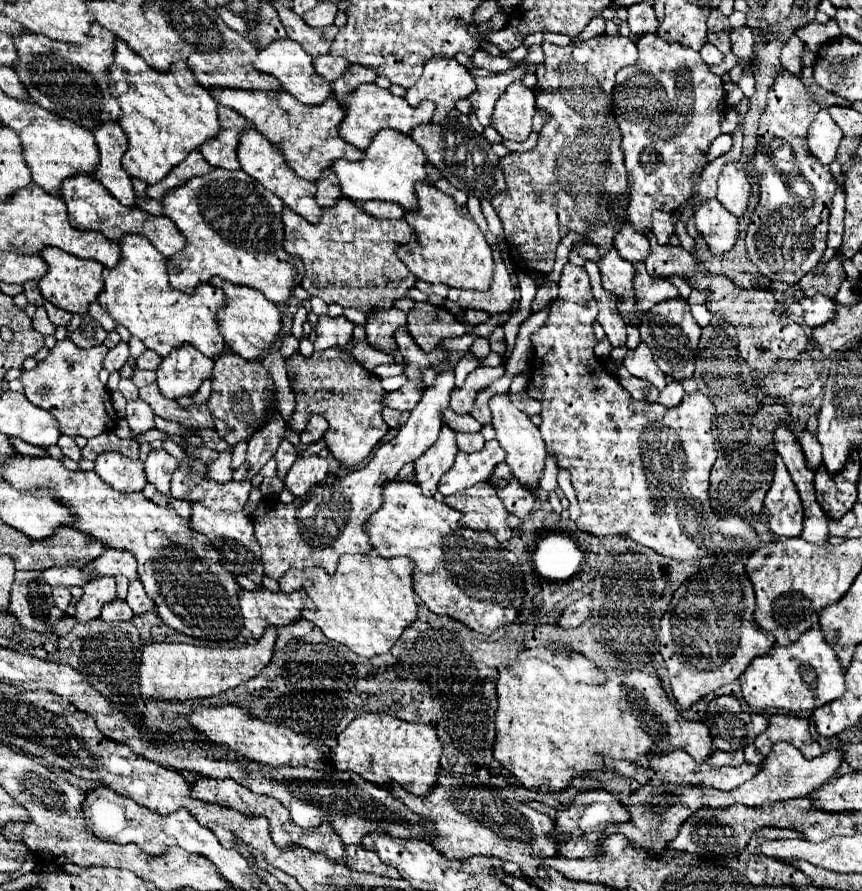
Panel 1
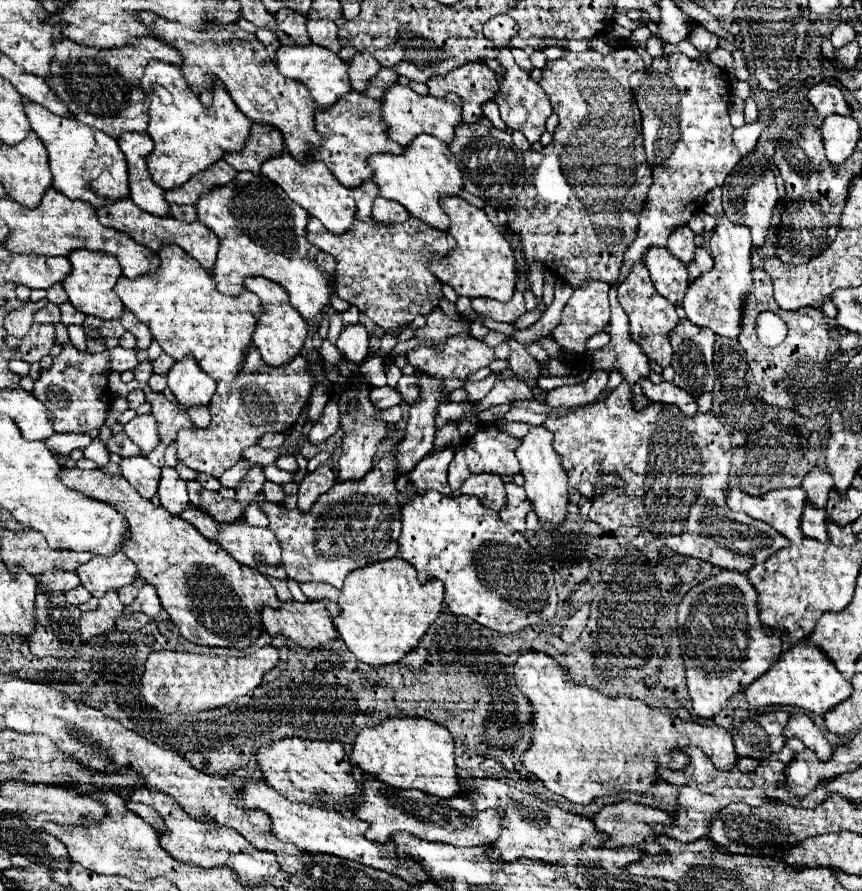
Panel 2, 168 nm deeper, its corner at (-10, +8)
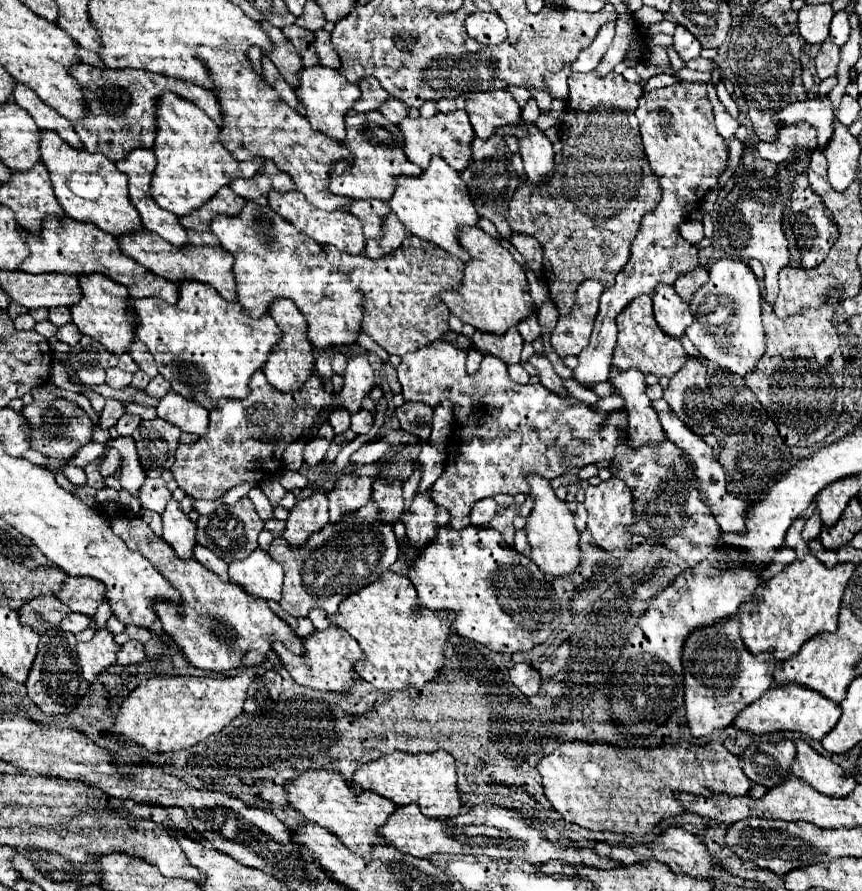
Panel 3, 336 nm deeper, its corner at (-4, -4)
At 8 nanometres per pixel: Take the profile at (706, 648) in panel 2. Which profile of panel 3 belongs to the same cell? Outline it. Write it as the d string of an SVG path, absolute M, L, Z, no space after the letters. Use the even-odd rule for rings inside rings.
M739 619L723 621L721 625L699 629L697 633L689 635L683 651L683 669L685 669L685 711L689 731L693 737L705 737L711 735L715 729L725 729L733 725L735 717L745 707L755 703L773 685L773 663L765 663L745 649L739 635Z

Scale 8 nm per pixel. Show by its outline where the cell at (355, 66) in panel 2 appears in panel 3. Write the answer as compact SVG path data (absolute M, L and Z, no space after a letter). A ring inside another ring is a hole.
M367 77L359 83L361 87L361 99L355 103L355 111L357 113L369 113L369 111L377 111L387 99L389 93L379 85L377 79Z

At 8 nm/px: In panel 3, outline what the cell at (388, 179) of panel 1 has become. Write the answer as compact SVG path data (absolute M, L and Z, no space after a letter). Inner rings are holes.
M433 157L429 169L423 171L421 177L401 177L397 191L389 201L389 207L405 225L405 229L409 229L409 233L421 237L423 241L435 243L447 253L459 257L463 263L469 261L469 253L461 247L457 235L463 225L477 227L481 217L475 211L475 205L469 197L469 189L461 181L461 175L451 169L441 157Z

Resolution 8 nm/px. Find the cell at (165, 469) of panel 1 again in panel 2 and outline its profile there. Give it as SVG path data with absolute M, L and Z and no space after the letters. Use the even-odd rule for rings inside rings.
M161 467L157 495L161 499L161 505L173 515L179 515L189 501L185 481L179 477L179 473L173 467Z

